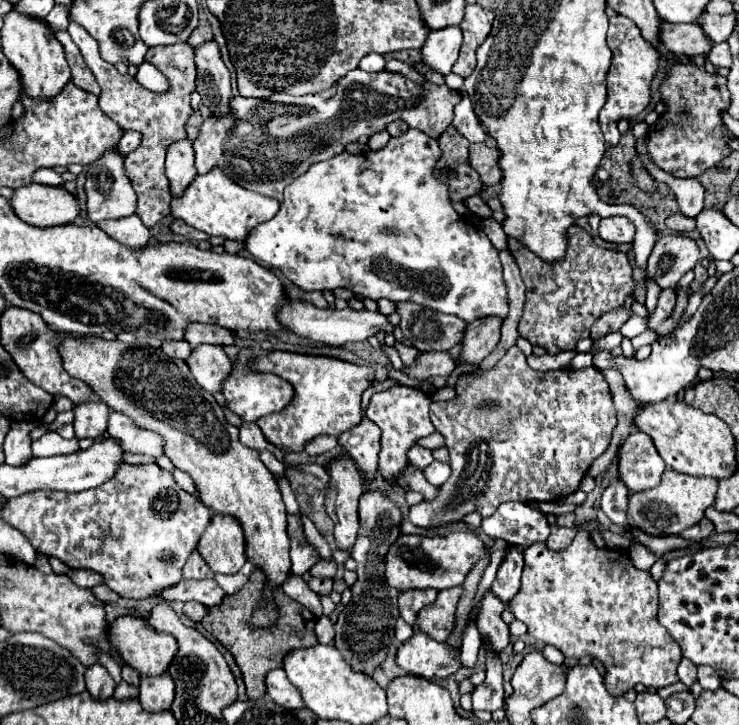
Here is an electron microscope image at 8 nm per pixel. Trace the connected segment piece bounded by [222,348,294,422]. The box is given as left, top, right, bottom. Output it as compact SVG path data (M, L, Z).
M240 350L240 356L238 356L238 362L232 370L232 374L226 378L224 382L224 396L226 396L226 402L228 402L228 408L238 414L244 422L256 422L258 418L266 416L266 414L272 414L272 412L280 412L282 408L286 408L292 400L292 386L274 376L274 374L254 374L254 372L248 372L248 362L254 358L254 354L250 350Z

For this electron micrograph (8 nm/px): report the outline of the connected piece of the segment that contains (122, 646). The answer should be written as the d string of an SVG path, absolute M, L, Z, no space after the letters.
M136 616L116 618L108 626L108 634L110 634L112 646L120 650L124 662L128 666L132 666L134 670L138 670L142 676L160 676L160 674L164 674L168 670L168 666L172 664L174 656L176 656L176 638L172 638L172 634L156 632L146 620L136 618Z

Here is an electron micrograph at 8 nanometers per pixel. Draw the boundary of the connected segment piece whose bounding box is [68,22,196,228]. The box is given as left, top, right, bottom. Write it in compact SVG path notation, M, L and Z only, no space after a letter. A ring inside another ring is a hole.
M70 22L68 34L78 44L86 66L94 72L102 94L100 94L100 108L106 116L110 116L120 128L136 130L142 134L140 146L124 158L124 172L132 182L132 188L138 196L136 214L142 218L144 226L152 228L162 218L170 214L172 196L168 188L168 180L164 176L164 158L170 144L186 138L186 120L192 114L190 108L190 94L196 88L196 66L194 66L194 46L190 44L174 44L174 46L156 46L146 52L146 62L156 66L166 78L170 88L164 94L156 94L142 84L136 82L130 74L120 74L112 64L104 62L98 52L96 40L88 36L76 22Z

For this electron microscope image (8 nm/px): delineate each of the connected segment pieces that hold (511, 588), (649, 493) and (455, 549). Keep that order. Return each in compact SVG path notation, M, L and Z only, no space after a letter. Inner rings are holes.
M512 546L512 552L504 556L504 564L500 564L500 572L496 572L496 580L492 582L492 592L502 600L508 602L520 590L520 574L522 574L524 558L522 552Z
M666 470L662 474L662 482L656 488L630 494L628 518L650 536L678 536L682 530L704 518L704 510L716 500L716 490L718 480L708 476L684 476L676 470Z
M446 532L440 536L422 536L422 534L400 534L398 540L386 554L386 582L396 590L412 588L452 588L460 586L468 570L486 554L484 542L470 532Z

